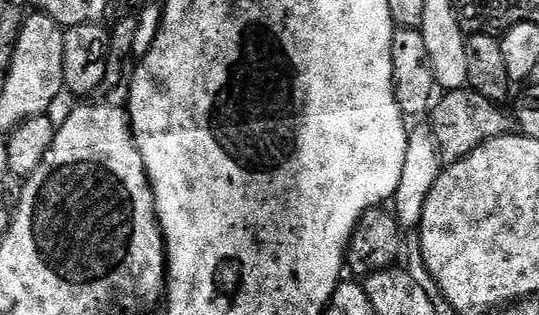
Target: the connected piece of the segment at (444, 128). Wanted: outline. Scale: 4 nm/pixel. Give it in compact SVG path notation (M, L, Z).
M466 86L455 90L446 91L443 98L439 99L432 105L430 109L431 127L437 133L438 151L440 157L446 163L455 163L463 157L467 157L477 146L483 145L487 140L495 137L512 135L517 128L516 117L511 113L507 114L500 105L491 102L485 96L479 94L478 91Z

